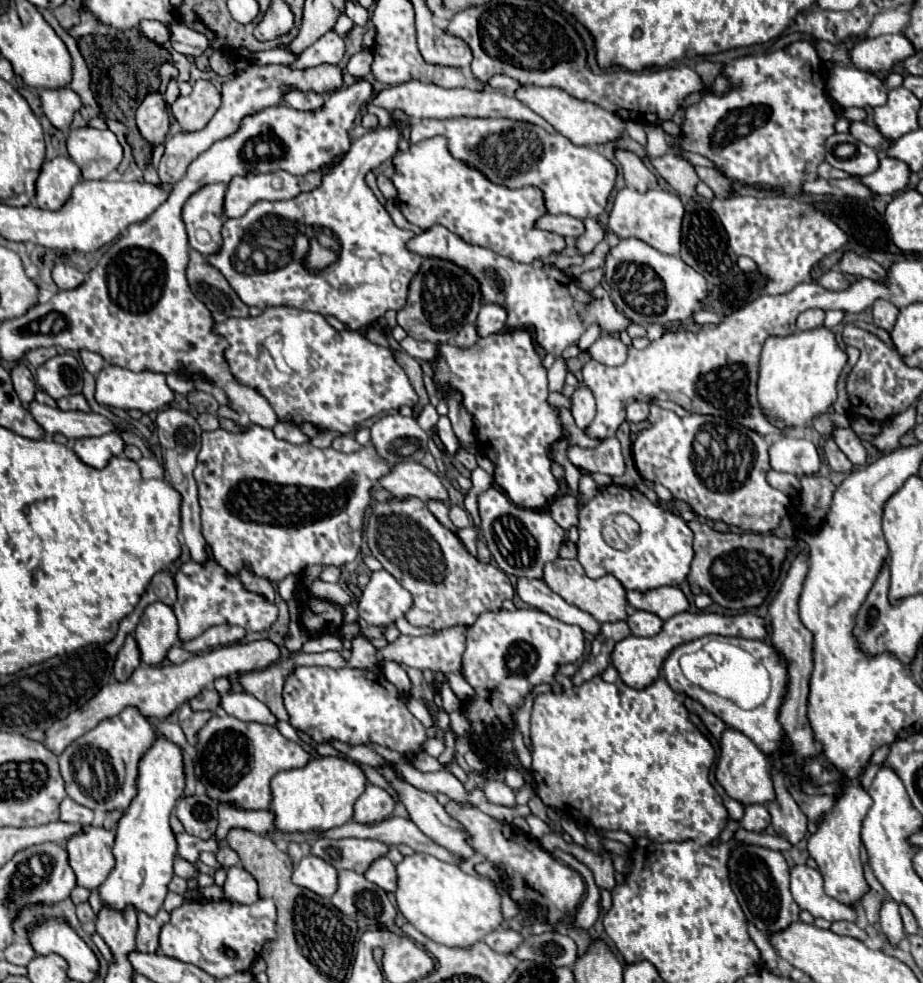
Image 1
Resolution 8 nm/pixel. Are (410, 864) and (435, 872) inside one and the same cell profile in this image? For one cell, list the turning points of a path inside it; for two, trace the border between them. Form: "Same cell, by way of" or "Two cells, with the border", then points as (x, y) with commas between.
Same cell, by way of (417, 871)

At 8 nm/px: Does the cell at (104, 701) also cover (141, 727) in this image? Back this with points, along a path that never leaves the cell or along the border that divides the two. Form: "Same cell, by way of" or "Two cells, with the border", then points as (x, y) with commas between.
Two cells, with the border (58, 756), (78, 737), (94, 729), (104, 719), (115, 717), (126, 707), (137, 707), (142, 715), (153, 720)

